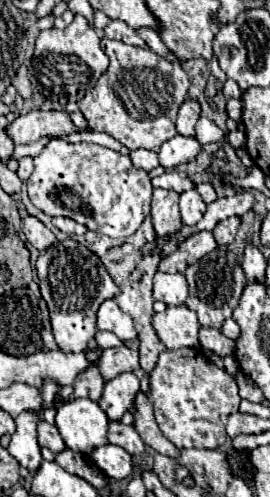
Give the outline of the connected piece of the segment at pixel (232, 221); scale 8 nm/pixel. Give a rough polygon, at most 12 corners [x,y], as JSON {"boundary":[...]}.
{"boundary":[[228,217],[212,235],[218,245],[230,245],[238,233],[240,217]]}

